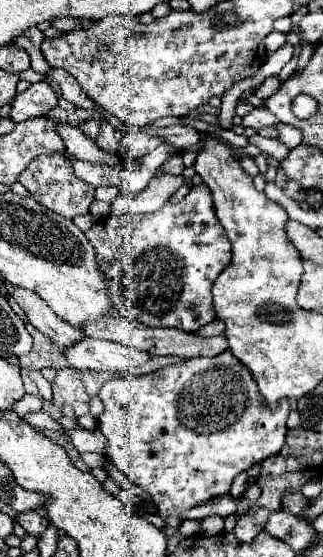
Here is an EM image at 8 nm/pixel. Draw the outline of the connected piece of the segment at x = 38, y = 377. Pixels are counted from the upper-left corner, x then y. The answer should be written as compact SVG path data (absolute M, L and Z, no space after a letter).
M33 371L33 373L31 373L31 379L37 383L41 397L43 397L43 399L51 399L51 393L53 393L53 391L51 391L51 383L49 383L39 371Z

